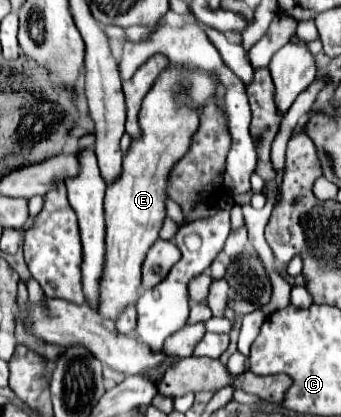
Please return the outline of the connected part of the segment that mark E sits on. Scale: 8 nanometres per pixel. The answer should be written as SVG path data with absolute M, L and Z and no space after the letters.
M168 68L146 94L140 110L142 138L134 140L124 154L120 178L106 188L106 270L102 272L102 306L98 312L104 318L116 320L118 314L140 296L142 262L148 248L158 240L162 220L166 218L164 198L172 166L188 152L192 134L198 128L198 112L188 106L178 106L176 92L180 88L180 70Z

